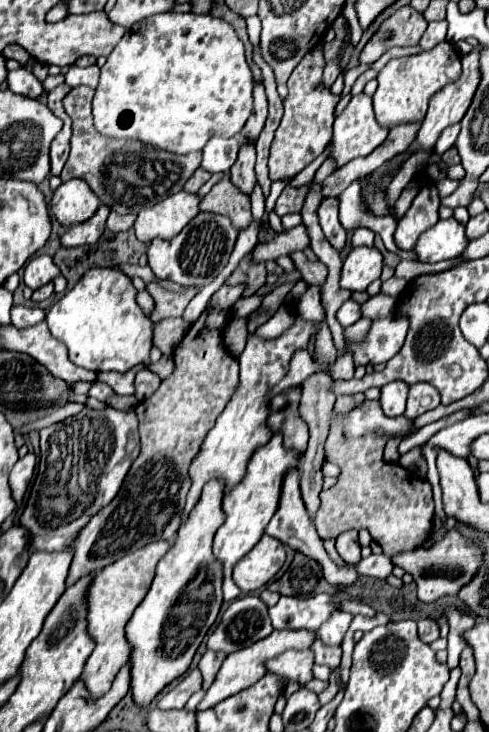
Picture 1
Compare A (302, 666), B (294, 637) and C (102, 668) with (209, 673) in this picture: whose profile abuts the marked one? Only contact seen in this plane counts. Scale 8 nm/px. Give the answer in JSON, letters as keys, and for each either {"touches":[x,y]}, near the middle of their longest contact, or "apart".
{"A":"apart","B":{"touches":[216,674]},"C":"apart"}

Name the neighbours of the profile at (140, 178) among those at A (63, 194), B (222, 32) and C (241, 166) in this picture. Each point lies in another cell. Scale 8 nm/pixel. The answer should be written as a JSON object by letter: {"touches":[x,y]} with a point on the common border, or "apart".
{"A":{"touches":[88,186]},"B":{"touches":[171,152]},"C":"apart"}

